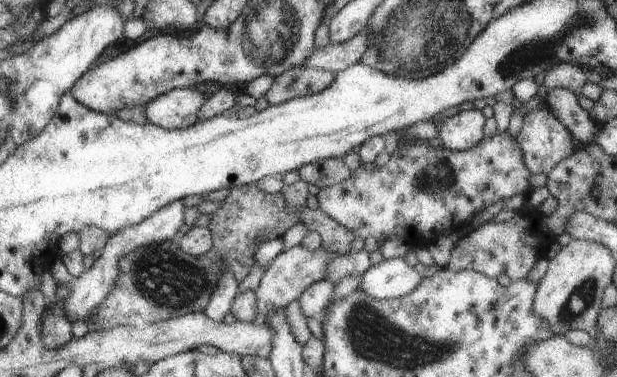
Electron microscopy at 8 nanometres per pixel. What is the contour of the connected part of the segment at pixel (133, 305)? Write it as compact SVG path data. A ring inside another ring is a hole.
M255 184L235 186L221 207L210 215L208 228L213 234L213 245L207 253L201 257L192 256L171 240L127 252L118 259L118 274L113 287L100 305L91 310L87 322L102 328L133 326L141 329L191 312L203 312L223 270L229 268L241 282L254 264L259 245L283 236L287 229L297 223L305 223L309 231L317 231L324 248L339 254L351 251L351 243L356 237L354 231L327 215L327 212L308 207L291 212L281 192L268 194Z

